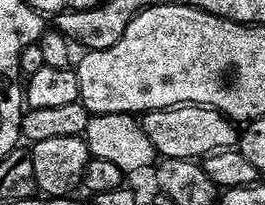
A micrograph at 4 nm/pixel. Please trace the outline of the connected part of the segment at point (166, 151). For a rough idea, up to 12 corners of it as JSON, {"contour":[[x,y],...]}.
{"contour":[[171,105],[140,117],[159,158],[229,149],[235,122],[209,105]]}

